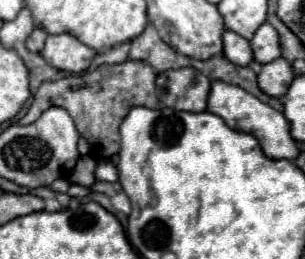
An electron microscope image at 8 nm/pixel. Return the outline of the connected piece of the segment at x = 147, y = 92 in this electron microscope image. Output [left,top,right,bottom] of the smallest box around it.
[16,60,158,158]

